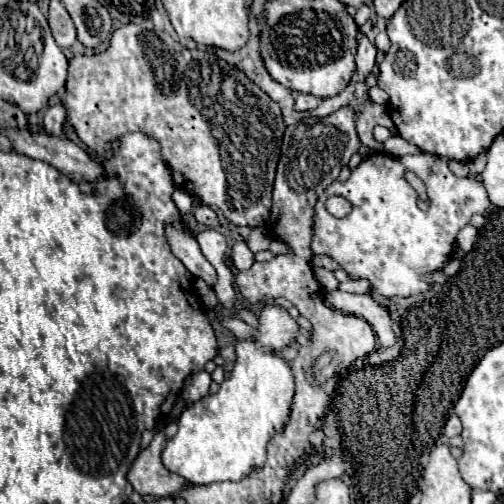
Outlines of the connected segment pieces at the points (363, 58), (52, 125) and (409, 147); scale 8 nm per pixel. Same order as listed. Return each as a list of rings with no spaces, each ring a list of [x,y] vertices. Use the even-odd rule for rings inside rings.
[[[360,35],[360,41],[358,41],[358,55],[356,55],[356,77],[358,79],[366,79],[366,75],[372,71],[376,63],[376,47],[374,43],[366,37],[366,35]]]
[[[62,103],[50,105],[44,113],[44,133],[66,139],[66,133],[62,133],[64,123],[66,123],[66,109],[62,107]]]
[[[390,137],[386,143],[384,143],[384,151],[392,157],[404,157],[404,155],[414,155],[414,153],[422,153],[416,145],[404,141],[402,137]]]

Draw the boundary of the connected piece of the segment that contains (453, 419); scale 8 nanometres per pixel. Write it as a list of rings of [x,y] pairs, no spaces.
[[[450,415],[450,419],[448,419],[446,425],[444,425],[444,435],[446,435],[446,437],[454,437],[454,435],[460,435],[460,431],[462,431],[460,419],[458,419],[456,415]]]

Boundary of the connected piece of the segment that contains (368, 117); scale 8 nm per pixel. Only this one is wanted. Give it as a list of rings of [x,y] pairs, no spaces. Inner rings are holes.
[[[364,103],[360,107],[360,117],[356,121],[356,131],[358,131],[358,137],[364,145],[368,145],[372,151],[378,149],[378,143],[372,139],[372,129],[376,125],[384,125],[386,129],[390,129],[394,135],[398,135],[398,129],[394,125],[394,121],[390,119],[388,115],[388,109],[384,105],[374,105],[374,103]]]

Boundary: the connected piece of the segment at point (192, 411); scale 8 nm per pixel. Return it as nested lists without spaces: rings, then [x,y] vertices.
[[[264,303],[260,307],[256,337],[236,341],[234,369],[220,383],[218,393],[202,397],[190,409],[182,411],[178,421],[178,433],[168,441],[162,453],[162,463],[168,467],[168,471],[178,473],[194,485],[210,485],[220,481],[242,481],[252,469],[262,467],[266,463],[266,445],[274,433],[284,429],[294,397],[294,375],[290,363],[280,355],[280,351],[294,345],[298,337],[300,327],[284,307],[278,307],[274,303]]]

